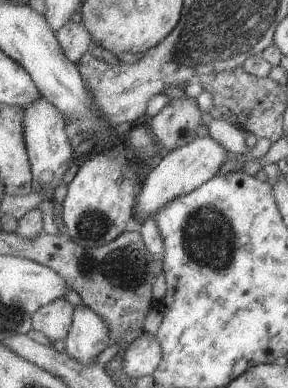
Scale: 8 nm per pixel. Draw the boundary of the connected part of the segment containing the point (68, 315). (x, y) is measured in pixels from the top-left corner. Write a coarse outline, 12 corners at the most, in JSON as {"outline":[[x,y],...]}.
{"outline":[[65,299],[40,306],[30,328],[63,340],[74,307]]}

